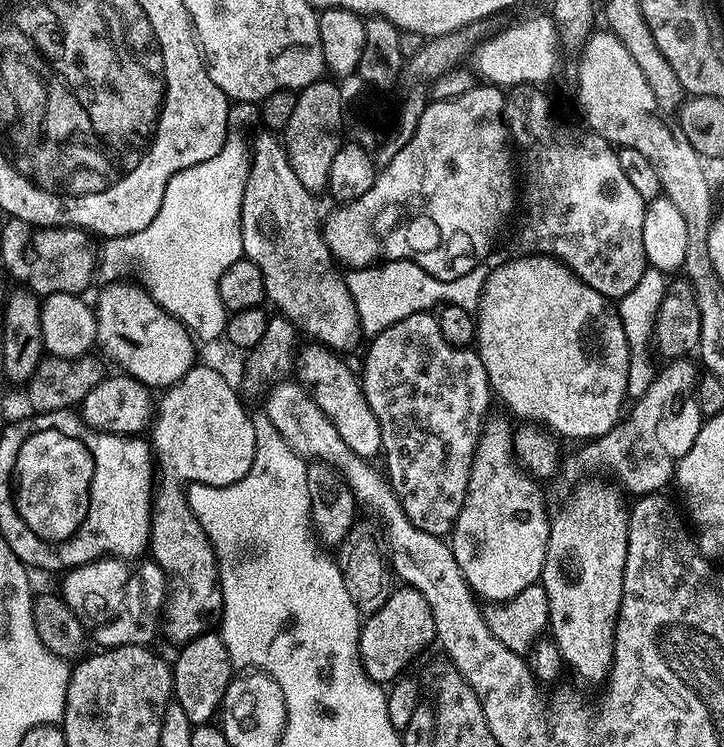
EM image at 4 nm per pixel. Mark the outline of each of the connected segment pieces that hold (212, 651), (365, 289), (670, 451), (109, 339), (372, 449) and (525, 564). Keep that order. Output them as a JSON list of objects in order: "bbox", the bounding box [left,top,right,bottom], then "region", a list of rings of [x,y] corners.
[{"bbox":[171,630,234,726],"region":[[[209,630],[202,633],[198,638],[194,638],[189,644],[183,645],[179,649],[180,652],[176,656],[176,664],[171,665],[172,669],[172,692],[174,693],[175,703],[182,706],[182,710],[186,710],[186,718],[190,718],[193,726],[204,726],[209,723],[208,720],[212,715],[217,715],[218,709],[224,700],[227,692],[228,684],[234,679],[234,669],[232,660],[228,657],[228,651],[224,645],[223,638],[215,631]]]},{"bbox":[345,260,485,338],"region":[[[390,260],[370,268],[353,268],[345,275],[345,280],[358,310],[360,331],[365,337],[371,338],[379,329],[396,324],[411,312],[432,306],[428,304],[453,304],[469,310],[475,309],[480,292],[484,289],[485,275],[485,269],[478,267],[470,270],[470,274],[462,274],[462,278],[439,280],[423,272],[410,260]]]},{"bbox":[580,359,701,494],"region":[[[669,359],[665,363],[668,365],[661,367],[653,381],[641,391],[644,393],[633,406],[628,420],[621,419],[606,435],[595,437],[581,447],[584,448],[580,452],[582,459],[592,464],[600,464],[605,460],[616,471],[615,479],[629,493],[656,494],[664,490],[668,483],[672,484],[677,464],[698,437],[701,421],[692,420],[698,371],[697,365],[692,365],[688,360]]]},{"bbox":[94,282,197,390],"region":[[[128,282],[105,283],[100,297],[94,300],[99,347],[104,347],[105,354],[120,367],[117,369],[153,390],[167,390],[197,363],[194,337],[181,320],[160,306],[139,283],[124,283]]]},{"bbox":[294,343,381,459],"region":[[[309,343],[304,356],[297,355],[294,360],[294,380],[301,388],[310,390],[312,401],[332,419],[334,430],[346,442],[348,450],[364,459],[371,459],[381,451],[381,428],[374,412],[366,402],[363,387],[359,379],[352,378],[348,368],[335,351],[329,350],[319,343]]]},{"bbox":[450,420,550,602],"region":[[[492,420],[485,426],[485,428],[483,425],[482,431],[479,433],[476,442],[476,449],[472,454],[472,468],[469,470],[468,474],[468,489],[464,494],[462,508],[458,514],[455,524],[452,525],[450,533],[450,547],[454,554],[454,558],[458,562],[460,572],[464,575],[465,585],[467,585],[467,587],[471,589],[477,597],[482,598],[482,596],[486,596],[484,598],[490,602],[514,598],[522,590],[526,590],[526,586],[537,583],[540,578],[540,571],[544,568],[544,559],[546,558],[546,542],[548,541],[550,512],[547,512],[547,510],[544,509],[544,496],[540,493],[541,485],[524,470],[520,461],[516,459],[516,453],[512,448],[513,433],[513,429],[510,427],[510,424],[508,428],[508,424],[504,420]]]}]

